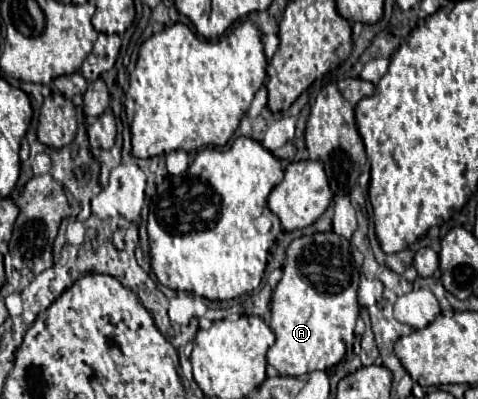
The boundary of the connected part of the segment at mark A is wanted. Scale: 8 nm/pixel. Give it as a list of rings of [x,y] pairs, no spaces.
[[[333,231],[313,233],[297,237],[289,243],[285,251],[283,275],[277,283],[271,299],[271,331],[275,333],[273,347],[267,349],[267,363],[273,365],[279,375],[301,377],[317,369],[335,367],[345,355],[345,331],[355,329],[355,321],[359,315],[357,303],[357,287],[359,287],[359,271],[351,257],[351,243],[345,237],[335,235]]]

